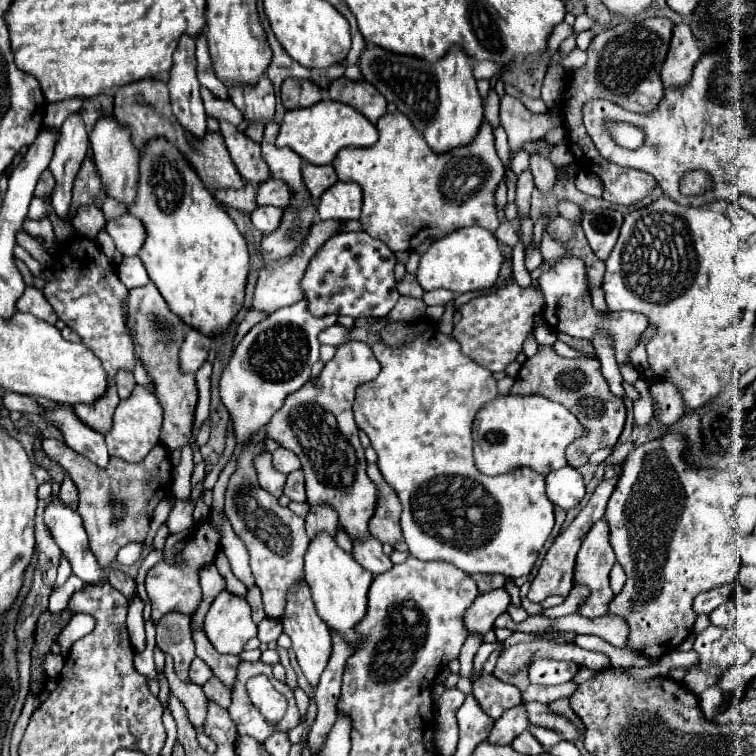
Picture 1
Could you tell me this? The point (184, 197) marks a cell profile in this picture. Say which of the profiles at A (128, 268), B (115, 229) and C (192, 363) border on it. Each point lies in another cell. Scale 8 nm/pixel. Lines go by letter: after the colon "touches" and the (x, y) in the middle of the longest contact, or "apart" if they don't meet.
A: touches (144, 267)
B: touches (143, 228)
C: touches (201, 331)

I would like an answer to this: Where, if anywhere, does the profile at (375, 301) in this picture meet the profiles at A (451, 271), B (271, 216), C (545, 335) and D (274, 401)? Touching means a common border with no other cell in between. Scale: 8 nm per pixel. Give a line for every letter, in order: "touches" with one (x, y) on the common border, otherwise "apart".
A: apart
B: apart
C: apart
D: touches (315, 315)

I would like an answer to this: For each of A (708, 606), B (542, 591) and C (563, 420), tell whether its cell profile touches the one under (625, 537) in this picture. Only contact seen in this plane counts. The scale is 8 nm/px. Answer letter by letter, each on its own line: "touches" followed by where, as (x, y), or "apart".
A: touches (705, 591)
B: touches (610, 495)
C: apart

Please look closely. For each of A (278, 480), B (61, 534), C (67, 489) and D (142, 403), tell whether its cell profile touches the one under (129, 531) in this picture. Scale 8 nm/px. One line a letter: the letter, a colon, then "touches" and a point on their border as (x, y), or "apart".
A: apart
B: touches (87, 541)
C: touches (76, 489)
D: touches (137, 461)

